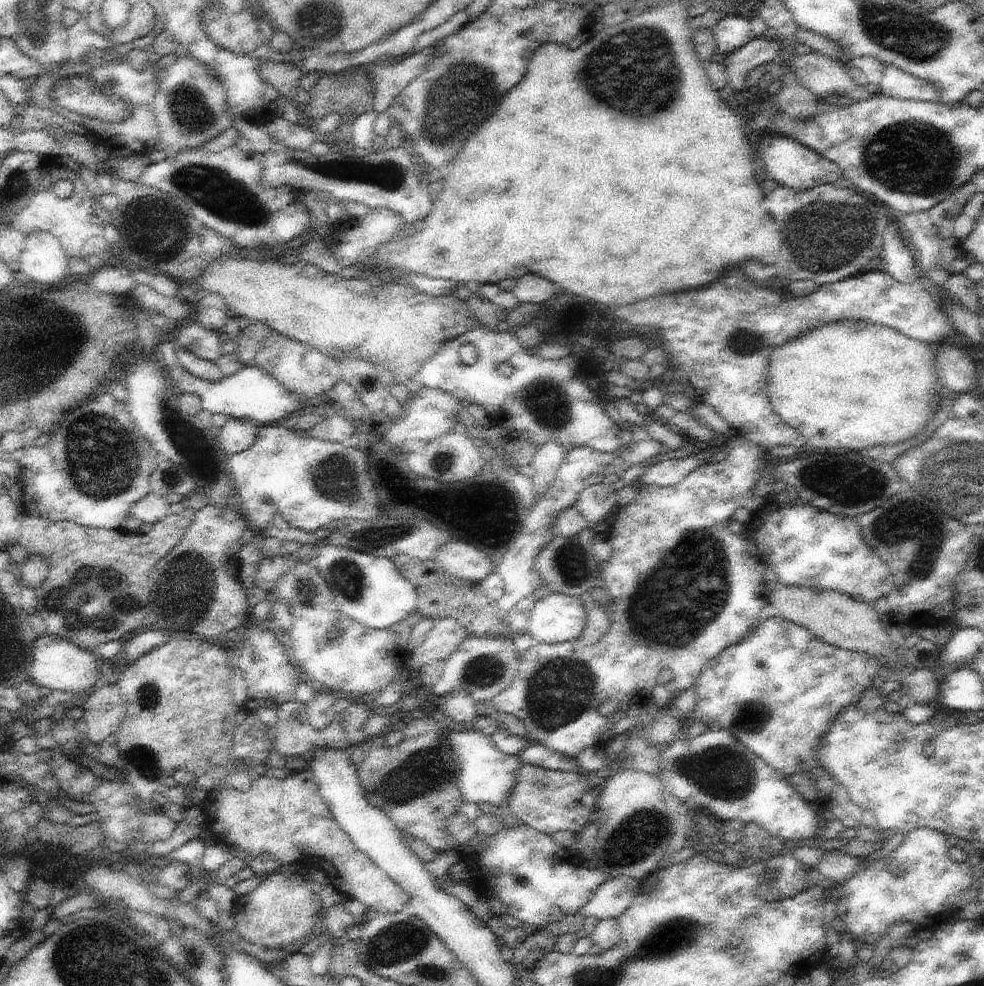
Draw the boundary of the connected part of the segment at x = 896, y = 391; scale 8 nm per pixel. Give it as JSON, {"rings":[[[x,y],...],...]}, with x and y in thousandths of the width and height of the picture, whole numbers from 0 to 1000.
{"rings":[[[858,325],[858,327],[848,327],[846,329],[835,329],[819,339],[801,345],[793,353],[789,353],[783,359],[783,369],[780,369],[780,404],[785,409],[787,418],[793,422],[793,426],[808,434],[821,448],[822,453],[831,454],[835,458],[845,458],[850,454],[862,454],[862,456],[872,458],[877,454],[888,454],[888,452],[911,452],[921,446],[927,446],[929,442],[937,440],[945,426],[949,424],[949,418],[953,416],[953,408],[957,406],[961,398],[960,391],[955,387],[953,373],[951,373],[951,352],[944,348],[925,343],[909,333],[898,331],[898,329],[879,328],[878,325]]]}

